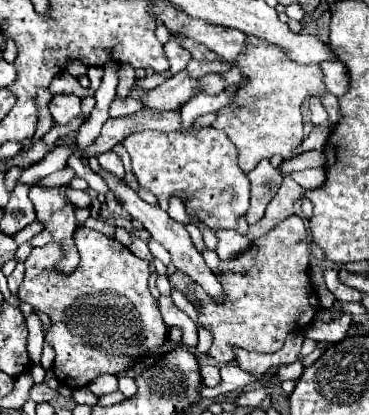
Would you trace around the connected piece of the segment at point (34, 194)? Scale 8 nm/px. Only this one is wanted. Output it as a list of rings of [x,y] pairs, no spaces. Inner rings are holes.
[[[69,185],[59,187],[31,187],[29,199],[35,205],[37,221],[43,223],[43,231],[31,239],[31,247],[43,247],[51,241],[63,243],[65,257],[55,265],[63,273],[71,273],[79,265],[79,253],[71,243],[71,235],[77,229],[75,207],[67,199]]]

